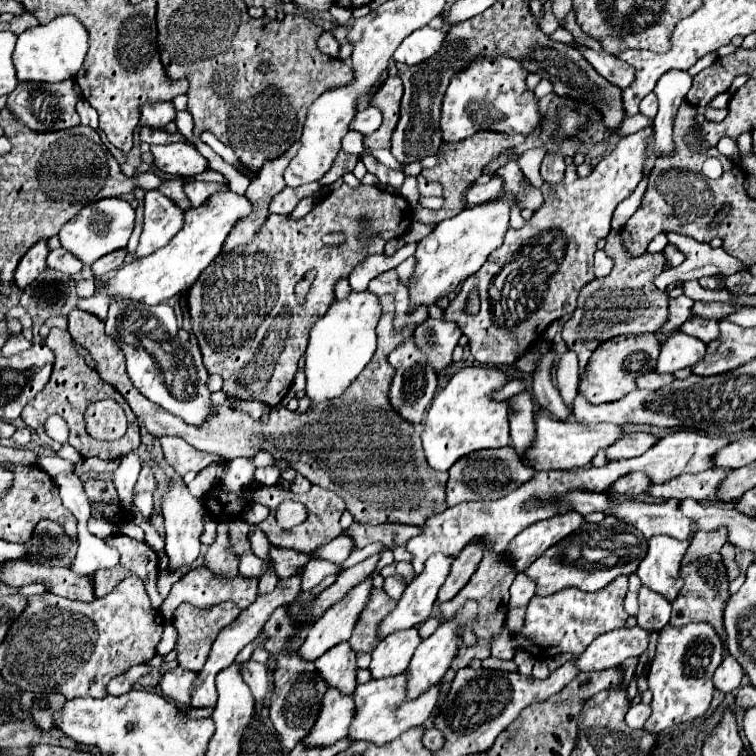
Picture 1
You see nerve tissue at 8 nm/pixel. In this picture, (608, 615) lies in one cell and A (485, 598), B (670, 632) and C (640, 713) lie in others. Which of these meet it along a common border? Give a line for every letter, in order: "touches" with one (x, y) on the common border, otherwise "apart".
A: touches (494, 636)
B: apart
C: apart

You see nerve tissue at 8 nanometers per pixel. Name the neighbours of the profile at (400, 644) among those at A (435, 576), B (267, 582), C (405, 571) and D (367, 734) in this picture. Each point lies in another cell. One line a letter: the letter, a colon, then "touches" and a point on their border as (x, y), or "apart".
A: touches (397, 631)
B: apart
C: apart
D: touches (388, 676)

